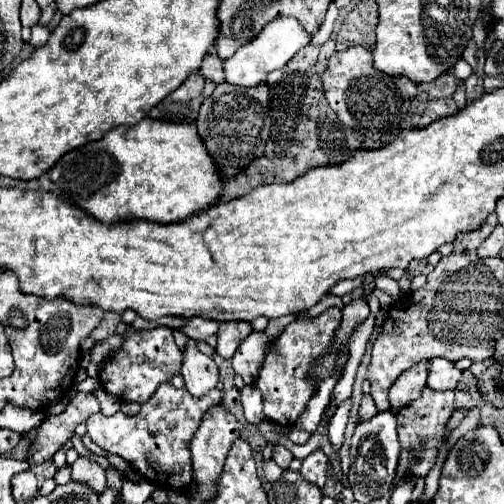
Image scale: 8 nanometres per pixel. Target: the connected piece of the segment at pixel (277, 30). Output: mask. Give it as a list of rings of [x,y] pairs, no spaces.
[[[278,17],[272,23],[268,23],[254,41],[242,45],[232,57],[222,61],[224,77],[232,85],[256,87],[258,83],[266,81],[270,71],[282,69],[286,65],[286,61],[290,61],[300,47],[308,45],[308,41],[310,41],[310,35],[304,31],[304,27],[294,17]]]

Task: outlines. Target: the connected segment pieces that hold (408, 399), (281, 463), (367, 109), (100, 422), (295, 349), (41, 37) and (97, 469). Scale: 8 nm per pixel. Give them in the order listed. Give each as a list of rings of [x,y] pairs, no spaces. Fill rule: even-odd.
[[[428,361],[416,363],[414,367],[410,367],[408,371],[404,371],[394,385],[388,391],[390,397],[390,409],[396,413],[400,411],[400,407],[404,403],[412,403],[412,399],[416,399],[416,395],[420,395],[420,391],[426,385],[426,375],[428,375]]]
[[[274,445],[274,451],[272,451],[272,461],[278,465],[278,467],[282,467],[282,469],[288,469],[288,465],[290,465],[290,461],[294,459],[294,455],[286,449],[286,447],[282,447],[282,445]]]
[[[350,47],[330,57],[322,75],[324,95],[340,121],[354,129],[356,135],[368,135],[368,149],[388,145],[408,125],[410,103],[418,95],[418,85],[404,77],[390,77],[372,67],[372,51],[366,47]]]
[[[164,383],[158,391],[142,405],[142,411],[134,417],[116,413],[104,417],[102,413],[90,415],[86,421],[90,439],[106,449],[108,453],[120,455],[130,463],[132,469],[140,471],[142,477],[156,483],[162,489],[188,489],[192,483],[192,461],[190,441],[204,414],[212,406],[220,404],[224,391],[212,389],[208,395],[192,397],[186,389],[176,389],[172,383]]]
[[[330,307],[318,317],[306,317],[306,319],[292,321],[290,325],[286,325],[280,337],[272,341],[272,347],[266,353],[262,369],[258,371],[258,377],[254,381],[254,385],[262,393],[262,405],[264,405],[266,419],[282,427],[292,427],[296,423],[296,419],[306,409],[310,397],[316,391],[306,381],[308,367],[314,361],[314,355],[320,355],[320,351],[328,351],[328,345],[332,341],[336,327],[340,325],[340,319],[342,319],[342,311],[338,307]]]
[[[34,25],[34,27],[32,27],[32,37],[30,37],[30,45],[34,45],[34,47],[40,47],[40,45],[44,45],[44,43],[48,41],[48,35],[50,35],[50,31],[48,31],[46,27]]]
[[[78,457],[72,463],[72,479],[74,481],[82,481],[88,483],[92,491],[102,493],[106,489],[106,475],[104,475],[104,467],[88,457]]]

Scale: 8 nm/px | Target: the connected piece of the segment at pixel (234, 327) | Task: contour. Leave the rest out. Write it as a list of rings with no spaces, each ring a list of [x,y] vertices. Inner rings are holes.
[[[220,323],[220,331],[218,331],[218,345],[216,351],[224,357],[230,359],[238,345],[252,333],[252,325],[250,323]]]

